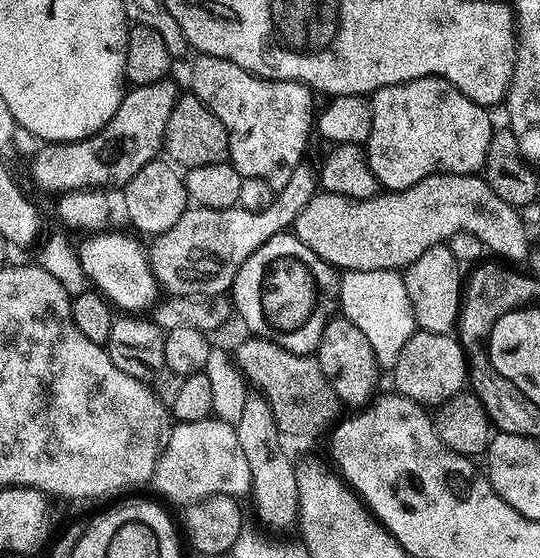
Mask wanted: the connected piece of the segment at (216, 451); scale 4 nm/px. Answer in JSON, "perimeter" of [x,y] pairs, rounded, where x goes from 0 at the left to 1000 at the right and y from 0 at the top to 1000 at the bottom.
{"perimeter":[[[396,749],[326,758],[306,783],[287,837],[285,867],[304,898],[319,896],[333,907],[361,903],[389,889],[456,891],[465,878],[461,828],[454,828],[446,792],[439,792],[433,758]]]}

